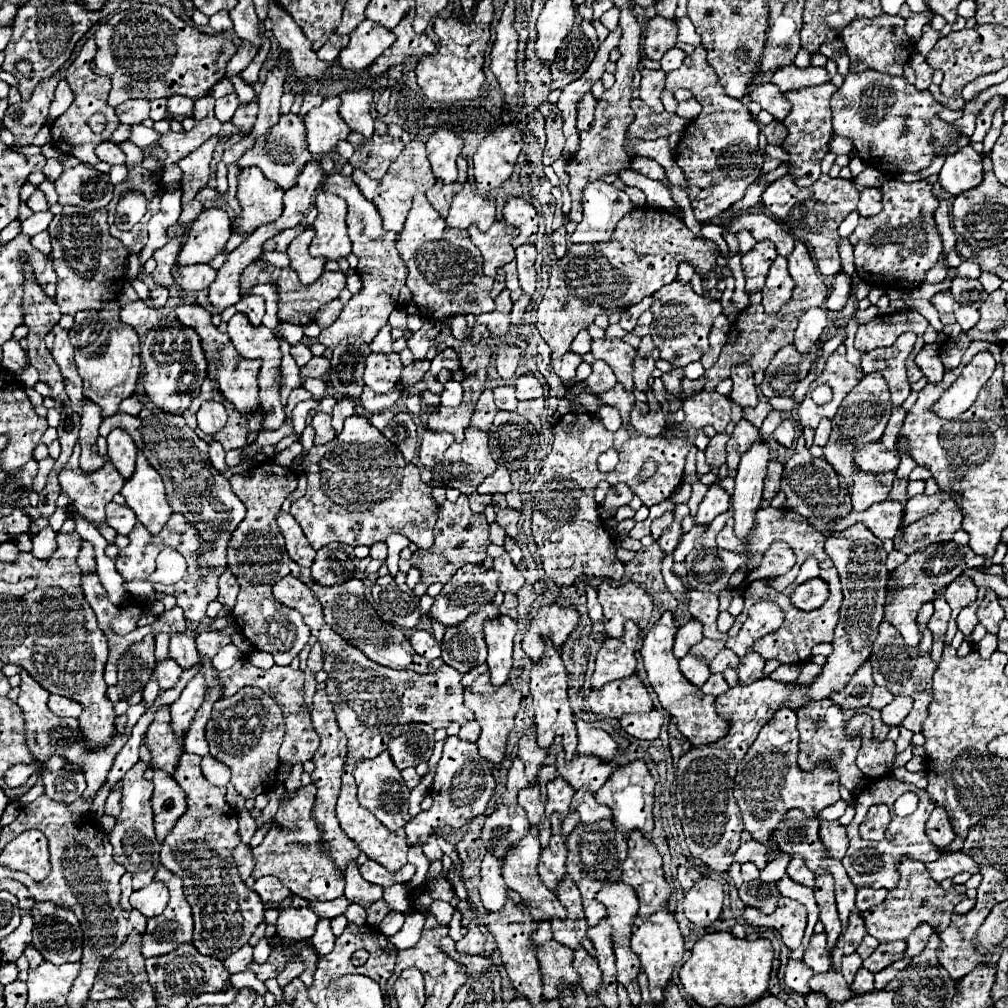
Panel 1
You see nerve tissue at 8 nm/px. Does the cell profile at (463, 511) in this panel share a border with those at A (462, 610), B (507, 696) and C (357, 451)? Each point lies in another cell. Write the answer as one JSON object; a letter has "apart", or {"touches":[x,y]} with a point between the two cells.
{"A":{"touches":[461,567]},"B":"apart","C":{"touches":[432,531]}}

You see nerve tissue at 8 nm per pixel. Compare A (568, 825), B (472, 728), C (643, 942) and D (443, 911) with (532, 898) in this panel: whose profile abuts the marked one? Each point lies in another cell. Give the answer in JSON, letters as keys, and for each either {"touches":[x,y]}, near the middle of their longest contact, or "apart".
{"A":"apart","B":"apart","C":"apart","D":"apart"}

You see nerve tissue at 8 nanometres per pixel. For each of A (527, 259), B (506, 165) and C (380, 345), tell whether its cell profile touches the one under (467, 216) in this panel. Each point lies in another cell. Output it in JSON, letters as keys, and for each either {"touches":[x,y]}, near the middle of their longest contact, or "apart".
{"A":"apart","B":{"touches":[478,191]},"C":"apart"}

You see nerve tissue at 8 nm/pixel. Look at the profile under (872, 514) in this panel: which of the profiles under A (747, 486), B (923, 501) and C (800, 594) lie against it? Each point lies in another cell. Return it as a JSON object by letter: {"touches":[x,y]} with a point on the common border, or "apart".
{"A":"apart","B":{"touches":[901,515]},"C":"apart"}

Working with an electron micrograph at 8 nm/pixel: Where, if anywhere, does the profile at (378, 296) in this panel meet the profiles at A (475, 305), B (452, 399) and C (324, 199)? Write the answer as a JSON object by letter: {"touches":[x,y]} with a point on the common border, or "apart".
{"A":{"touches":[401,258]},"B":"apart","C":{"touches":[346,215]}}

